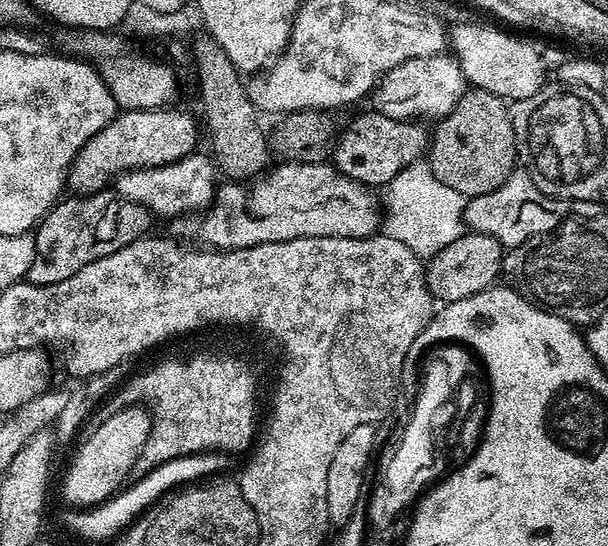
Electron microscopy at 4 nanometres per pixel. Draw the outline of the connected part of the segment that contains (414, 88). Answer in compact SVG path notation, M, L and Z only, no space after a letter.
M438 54L399 62L399 66L395 66L377 81L371 93L371 101L373 100L372 107L387 118L396 120L425 118L421 116L440 118L446 116L456 106L466 91L467 81L457 57L452 54Z

